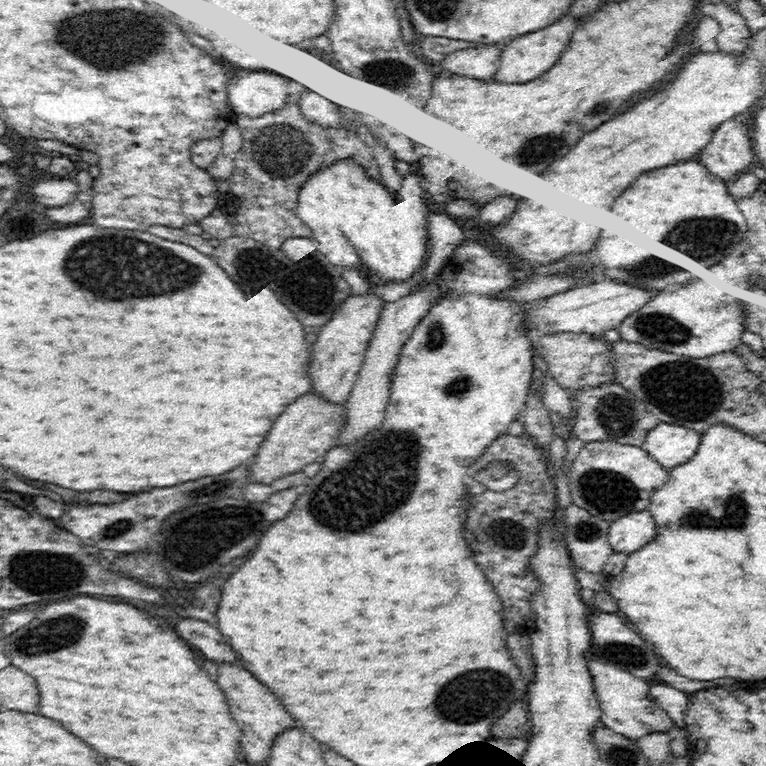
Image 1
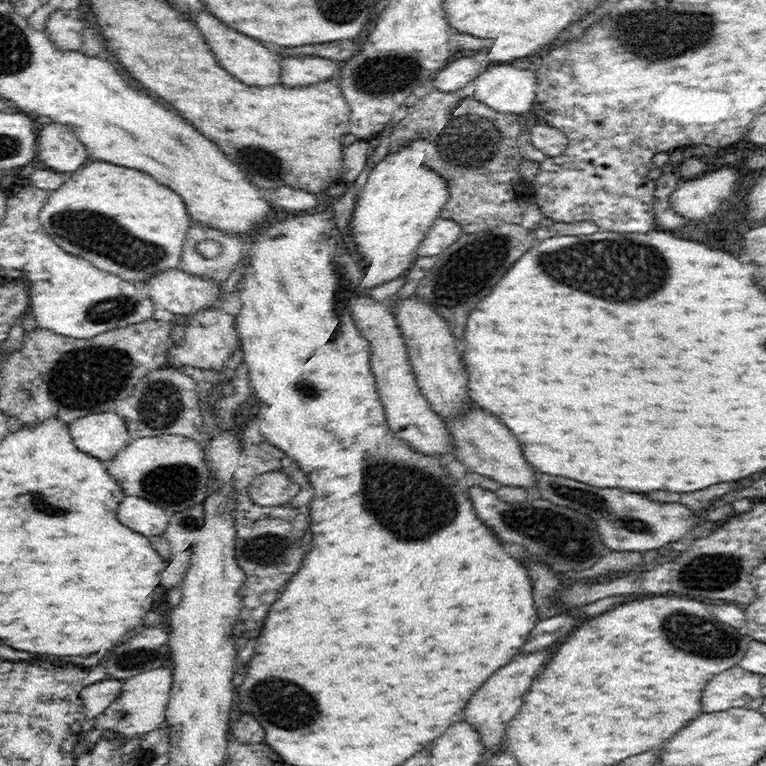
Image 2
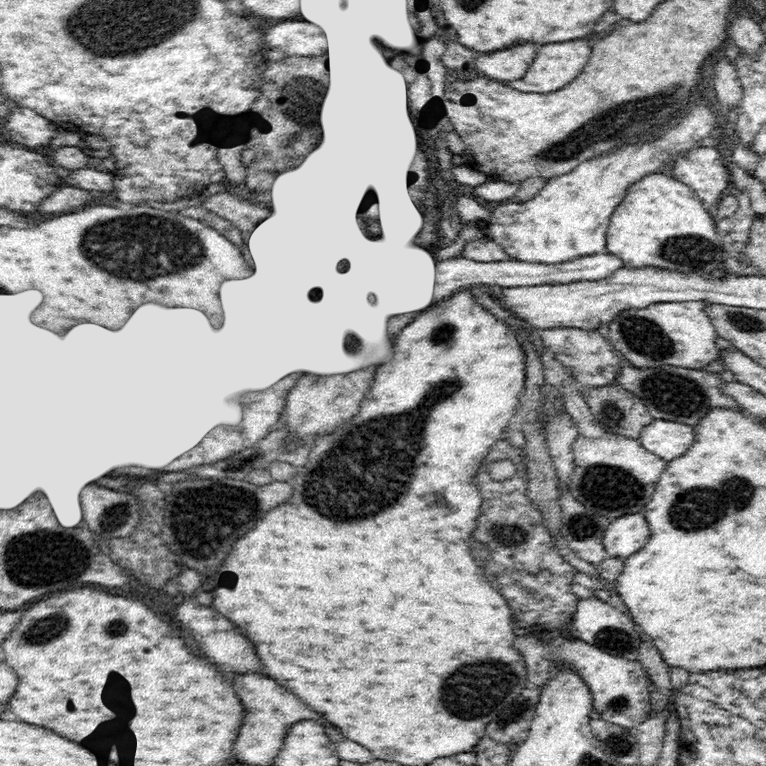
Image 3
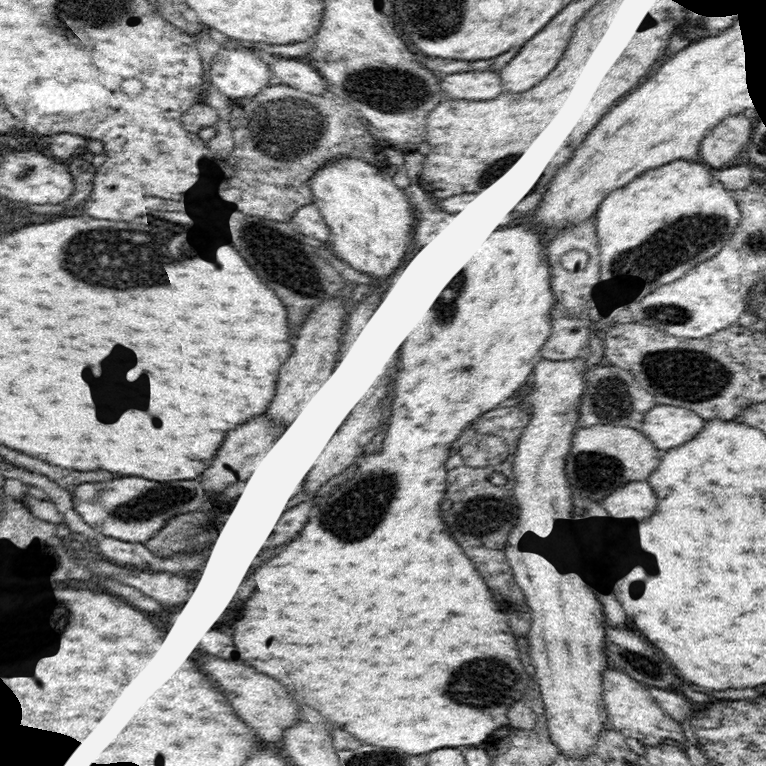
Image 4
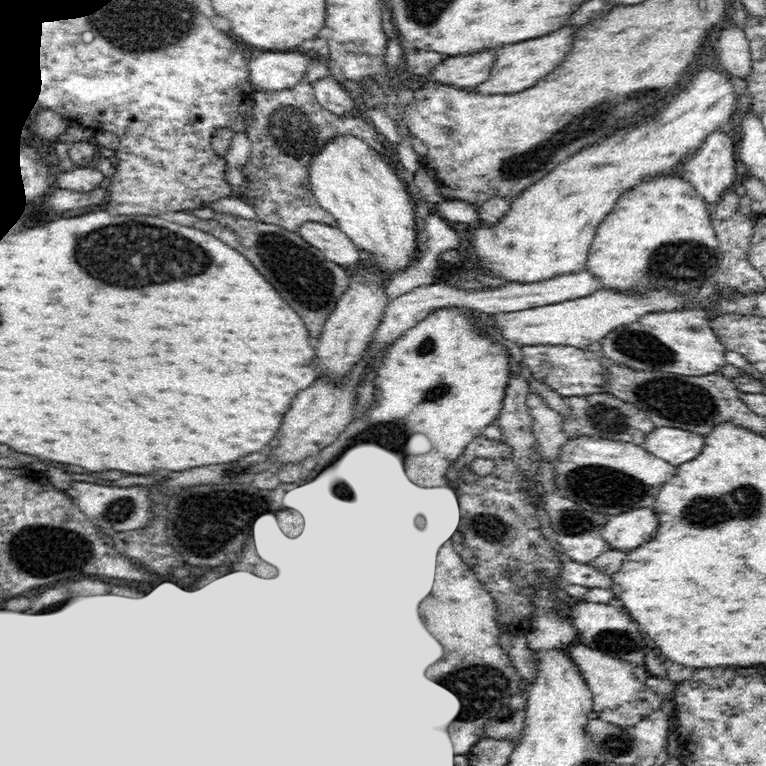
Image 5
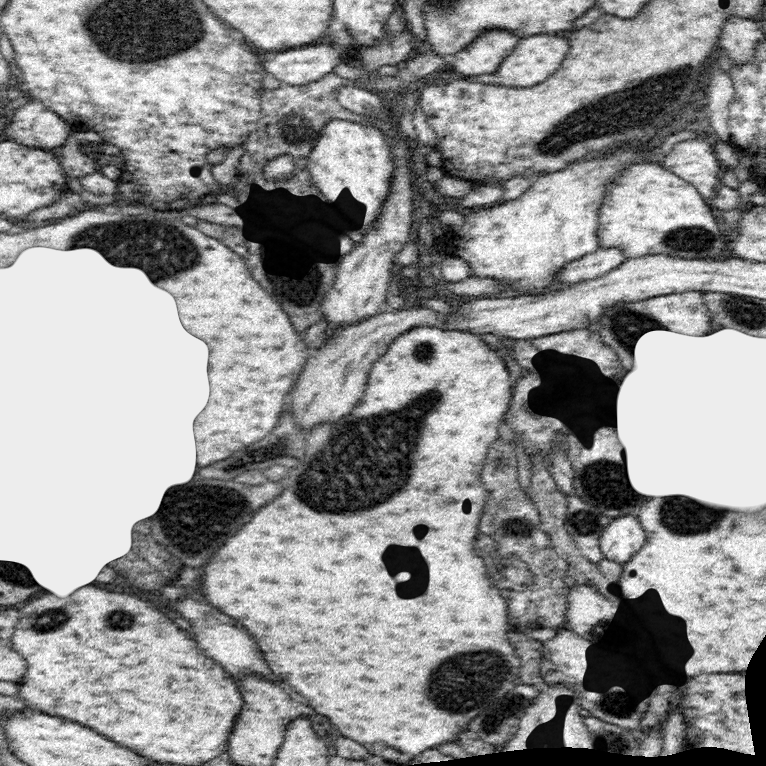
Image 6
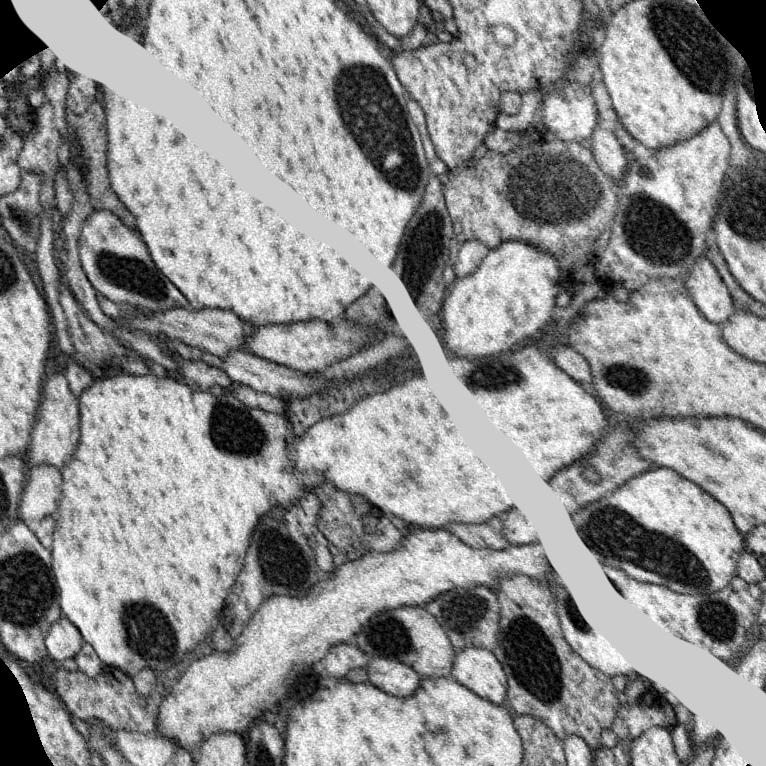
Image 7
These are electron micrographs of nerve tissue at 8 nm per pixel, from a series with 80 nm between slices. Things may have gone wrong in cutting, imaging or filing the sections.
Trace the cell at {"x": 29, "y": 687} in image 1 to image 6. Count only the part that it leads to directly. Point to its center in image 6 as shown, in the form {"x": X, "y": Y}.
{"x": 4, "y": 663}

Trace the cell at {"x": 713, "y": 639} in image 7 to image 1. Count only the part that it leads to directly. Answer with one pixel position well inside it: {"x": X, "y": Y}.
{"x": 707, "y": 317}

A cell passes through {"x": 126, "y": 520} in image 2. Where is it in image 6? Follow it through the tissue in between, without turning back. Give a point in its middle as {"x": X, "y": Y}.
{"x": 623, "y": 538}

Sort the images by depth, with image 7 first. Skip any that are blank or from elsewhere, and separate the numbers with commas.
7, 4, 2, 1, 5, 3, 6

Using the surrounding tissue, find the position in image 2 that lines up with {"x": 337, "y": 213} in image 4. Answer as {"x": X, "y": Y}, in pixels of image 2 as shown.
{"x": 414, "y": 227}

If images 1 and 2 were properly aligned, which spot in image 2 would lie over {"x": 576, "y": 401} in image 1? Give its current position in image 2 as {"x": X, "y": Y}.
{"x": 202, "y": 389}

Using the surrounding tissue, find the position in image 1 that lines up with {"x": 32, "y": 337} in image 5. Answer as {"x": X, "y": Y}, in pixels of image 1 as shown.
{"x": 16, "y": 354}

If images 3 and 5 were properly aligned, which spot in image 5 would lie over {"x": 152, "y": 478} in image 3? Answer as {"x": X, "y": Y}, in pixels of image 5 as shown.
{"x": 151, "y": 477}

